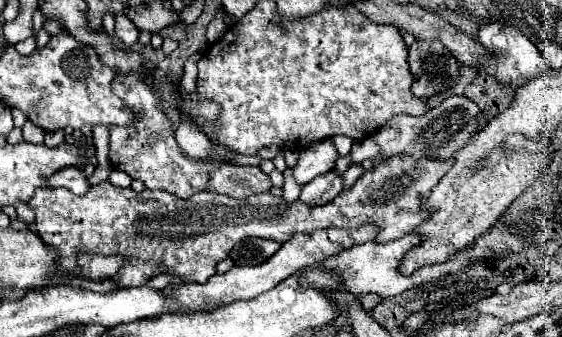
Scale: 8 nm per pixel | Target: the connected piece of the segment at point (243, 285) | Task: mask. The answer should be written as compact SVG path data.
M362 225L358 229L338 229L338 227L330 227L330 229L318 229L314 233L296 233L290 241L282 243L282 247L270 257L266 259L262 265L256 267L232 267L228 273L220 275L212 275L208 283L200 285L200 283L192 283L192 285L168 285L164 291L170 291L182 305L184 313L196 313L196 311L210 311L216 305L228 305L230 301L238 301L238 299L252 299L258 297L266 291L270 291L272 287L276 287L282 279L294 275L296 271L300 271L302 267L312 267L318 265L322 261L326 261L332 255L342 253L344 249L350 249L354 245L366 243L366 241L374 241L376 235L380 233L378 225Z

